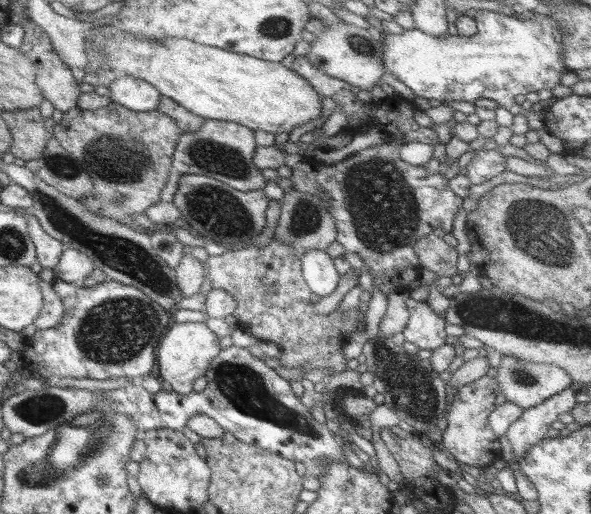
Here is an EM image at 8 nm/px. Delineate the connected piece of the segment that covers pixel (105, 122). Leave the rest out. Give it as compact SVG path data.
M110 102L106 107L97 110L81 110L78 106L63 113L60 122L53 126L53 136L60 145L79 160L92 178L93 194L82 198L82 202L94 215L108 217L122 225L138 224L136 217L160 199L160 193L168 181L172 170L172 156L176 142L181 134L178 124L164 112L137 112L120 104Z

